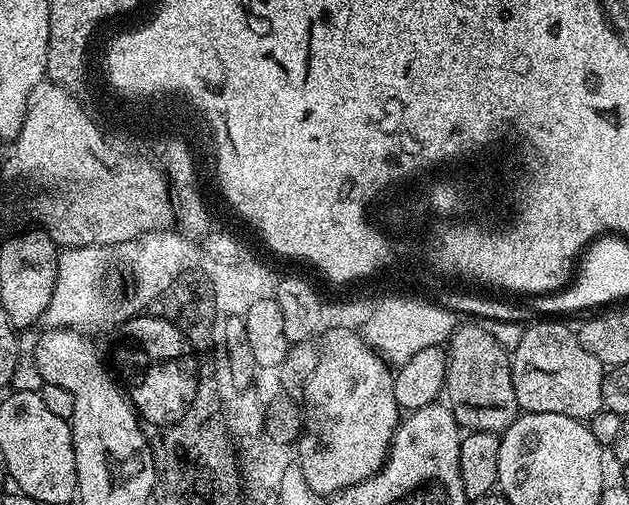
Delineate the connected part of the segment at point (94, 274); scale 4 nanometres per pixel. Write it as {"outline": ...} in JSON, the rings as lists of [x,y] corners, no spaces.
{"outline":[[[100,246],[63,249],[58,255],[56,288],[52,288],[52,300],[48,300],[48,308],[44,308],[41,325],[46,330],[93,331],[93,326],[108,312],[108,305],[100,299],[102,269]]]}

